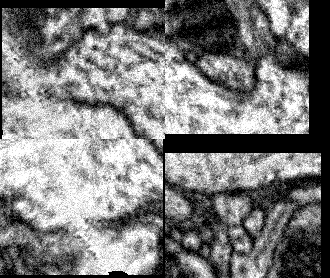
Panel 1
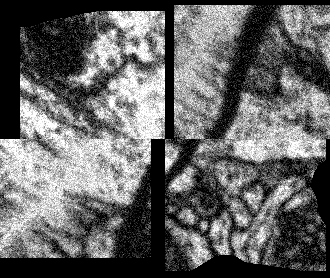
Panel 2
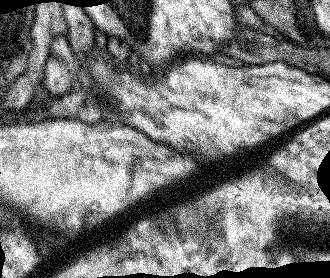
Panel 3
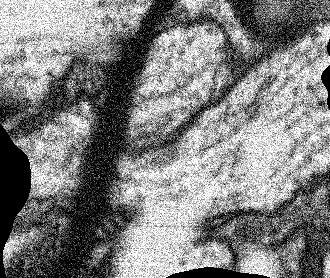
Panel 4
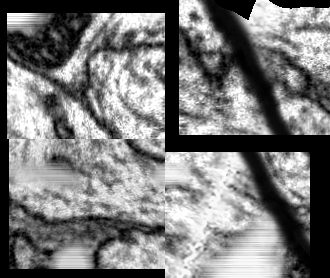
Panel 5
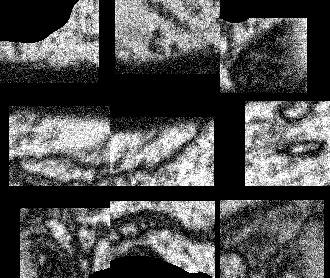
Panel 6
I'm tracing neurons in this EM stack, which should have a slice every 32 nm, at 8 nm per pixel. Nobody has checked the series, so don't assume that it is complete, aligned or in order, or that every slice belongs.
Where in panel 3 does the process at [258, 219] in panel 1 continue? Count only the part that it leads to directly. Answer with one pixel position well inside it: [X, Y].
[57, 78]

